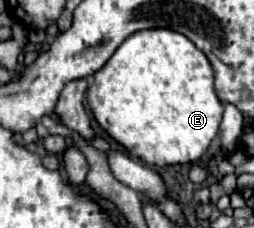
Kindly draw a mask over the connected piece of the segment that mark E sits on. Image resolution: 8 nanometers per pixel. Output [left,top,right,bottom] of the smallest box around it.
[88,29,224,165]

